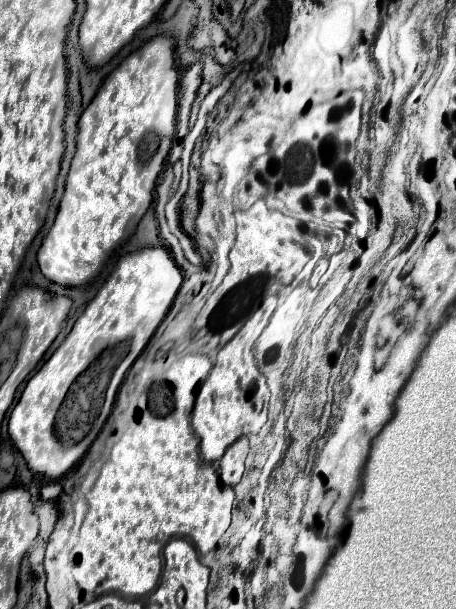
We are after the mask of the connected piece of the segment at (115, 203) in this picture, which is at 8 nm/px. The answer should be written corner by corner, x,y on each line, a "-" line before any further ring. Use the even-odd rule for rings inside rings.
154,36
148,40
140,50
130,54
114,72
108,74
90,106
82,112
76,138
78,148
66,178
66,190
60,200
56,220
36,256
40,272
48,280
62,286
82,286
90,282
107,257
134,234
140,218
148,210
162,164
176,134
180,74
174,64
174,48
176,40
172,36

